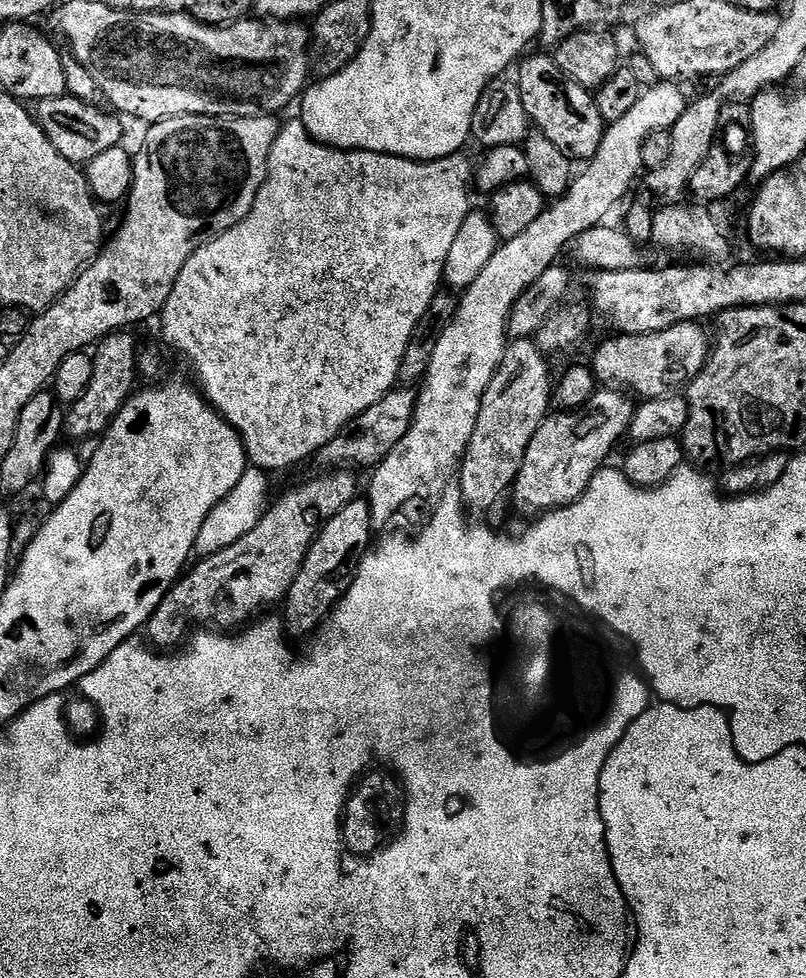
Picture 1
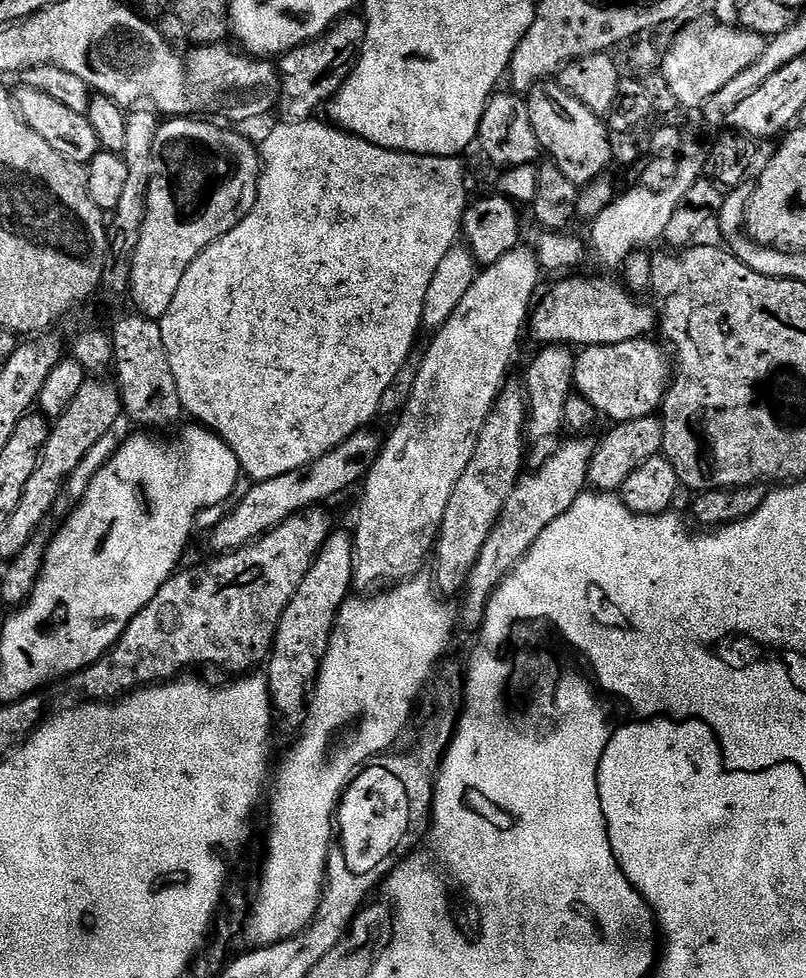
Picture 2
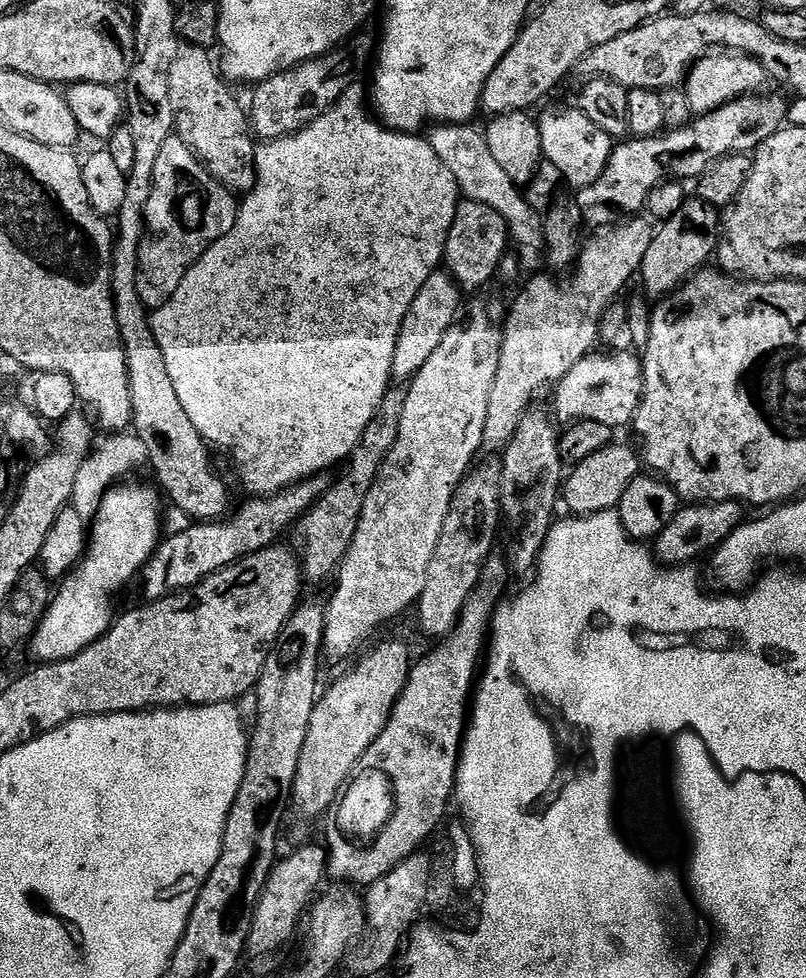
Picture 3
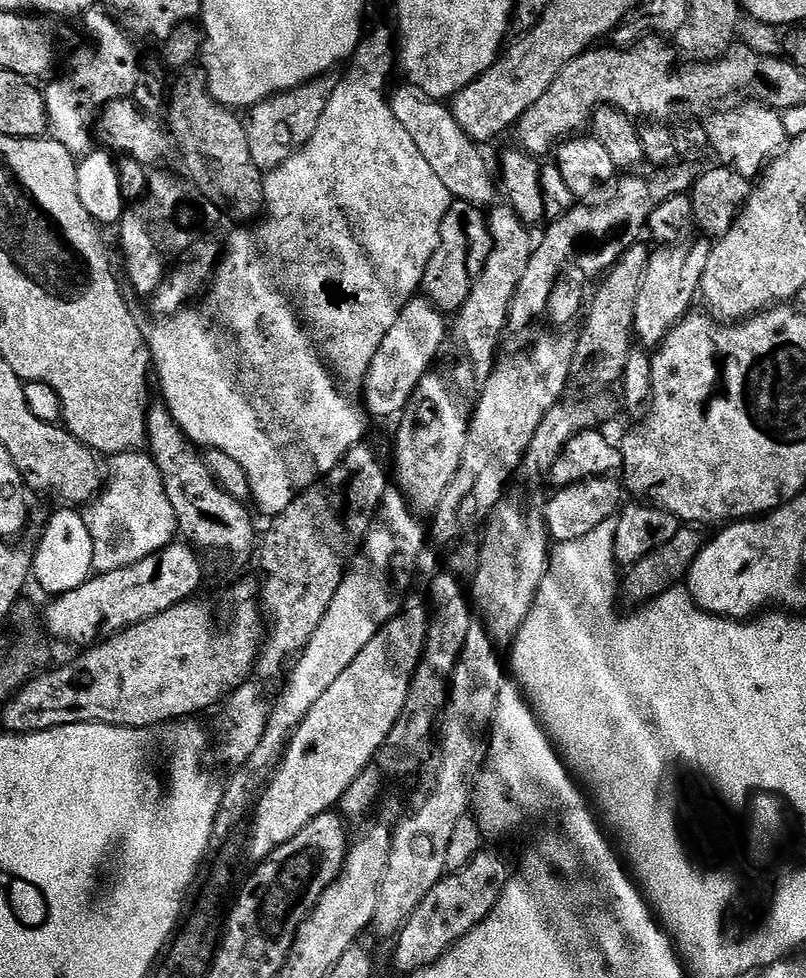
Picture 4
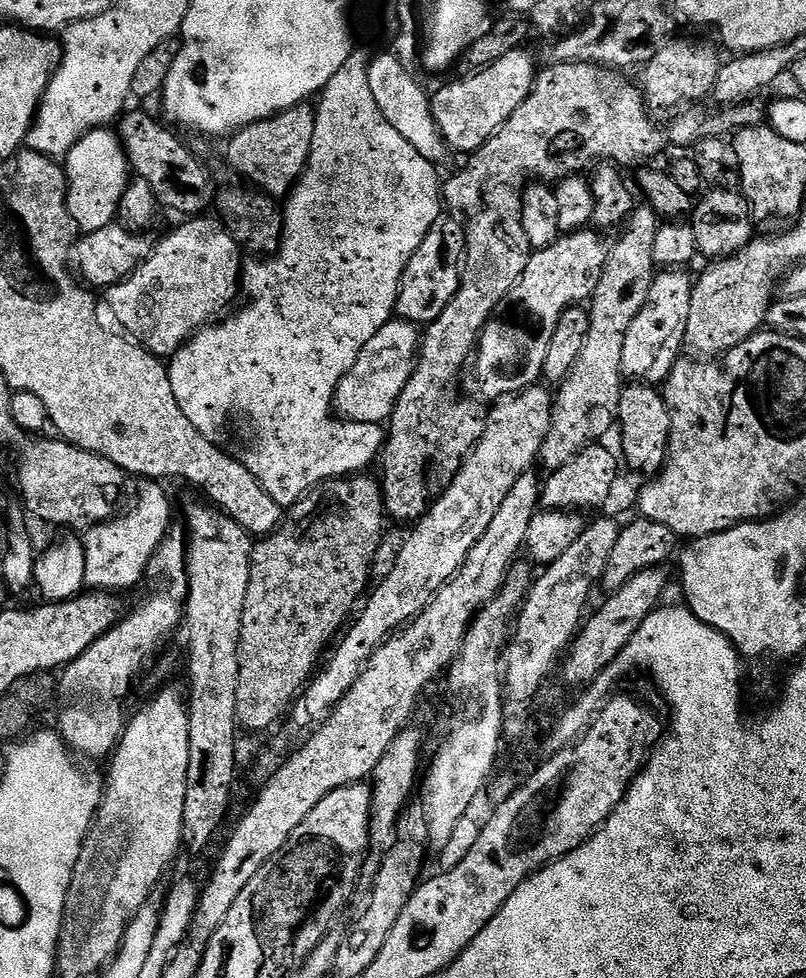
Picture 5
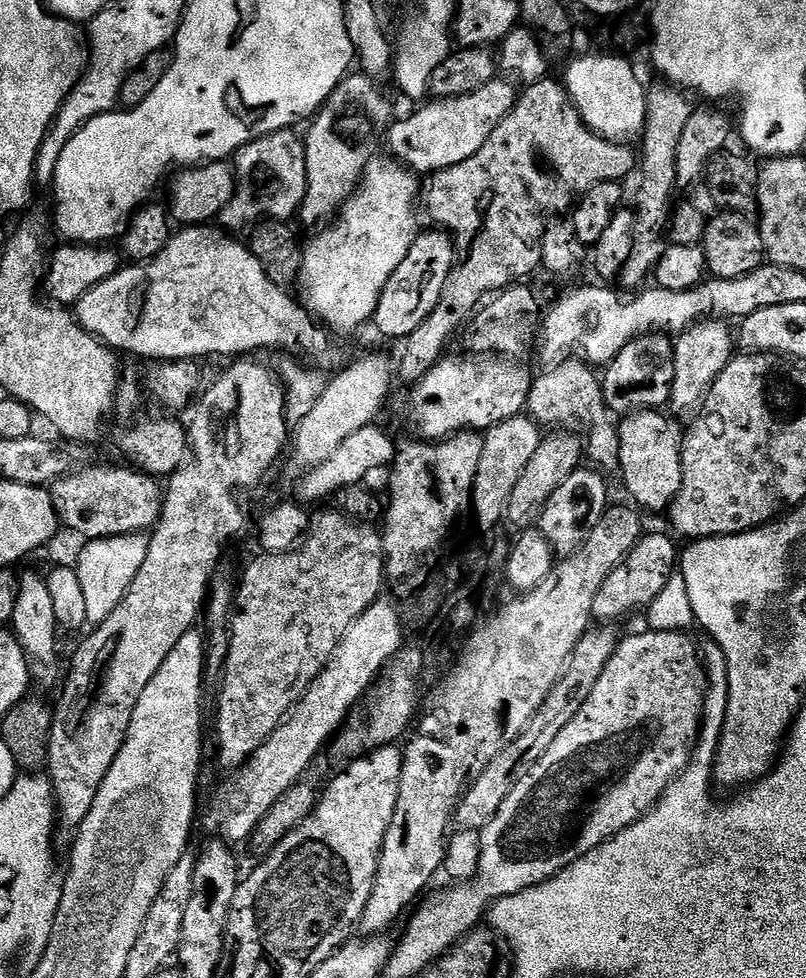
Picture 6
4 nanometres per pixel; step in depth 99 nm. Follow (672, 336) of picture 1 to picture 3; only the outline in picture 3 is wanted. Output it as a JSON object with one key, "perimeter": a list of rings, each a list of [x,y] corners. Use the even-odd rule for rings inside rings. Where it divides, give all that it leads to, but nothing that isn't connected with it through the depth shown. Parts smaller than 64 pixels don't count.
{"perimeter":[[[629,351],[612,352],[609,356],[589,354],[570,366],[568,373],[554,386],[556,397],[552,400],[551,411],[555,419],[602,422],[602,426],[610,426],[613,430],[620,430],[627,424],[629,427],[644,397],[644,366],[641,357],[635,351]]]}

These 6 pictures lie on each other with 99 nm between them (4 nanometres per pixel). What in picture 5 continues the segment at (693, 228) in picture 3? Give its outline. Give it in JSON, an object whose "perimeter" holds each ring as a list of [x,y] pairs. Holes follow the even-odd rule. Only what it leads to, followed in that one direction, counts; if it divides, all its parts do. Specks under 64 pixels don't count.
{"perimeter":[[[660,270],[652,278],[650,294],[646,298],[646,306],[638,310],[638,318],[630,322],[630,330],[626,330],[626,343],[622,345],[622,370],[629,381],[663,385],[668,375],[674,370],[676,361],[681,359],[686,345],[686,322],[690,322],[690,298],[692,297],[693,277],[688,277],[684,270]]]}

